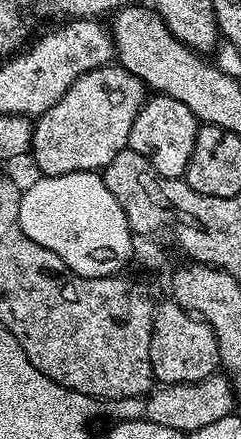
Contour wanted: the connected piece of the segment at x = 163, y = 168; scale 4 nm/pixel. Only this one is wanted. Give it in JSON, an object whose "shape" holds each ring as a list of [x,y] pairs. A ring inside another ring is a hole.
{"shape":[[[153,95],[141,106],[137,118],[133,120],[128,148],[143,155],[143,159],[147,159],[147,163],[151,163],[151,167],[155,167],[159,175],[181,179],[184,178],[185,168],[189,165],[198,128],[196,115],[187,107],[183,107],[179,99]]]}

